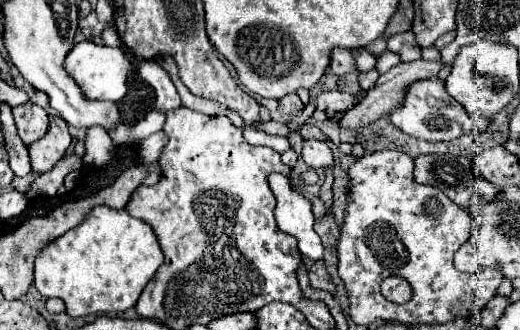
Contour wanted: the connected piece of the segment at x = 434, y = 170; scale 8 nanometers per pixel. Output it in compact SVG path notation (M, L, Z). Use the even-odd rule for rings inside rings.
M419 155L415 159L415 179L439 187L463 209L471 207L473 195L483 197L483 201L493 201L493 197L497 197L497 189L489 185L489 181L473 177L473 163L467 157Z

